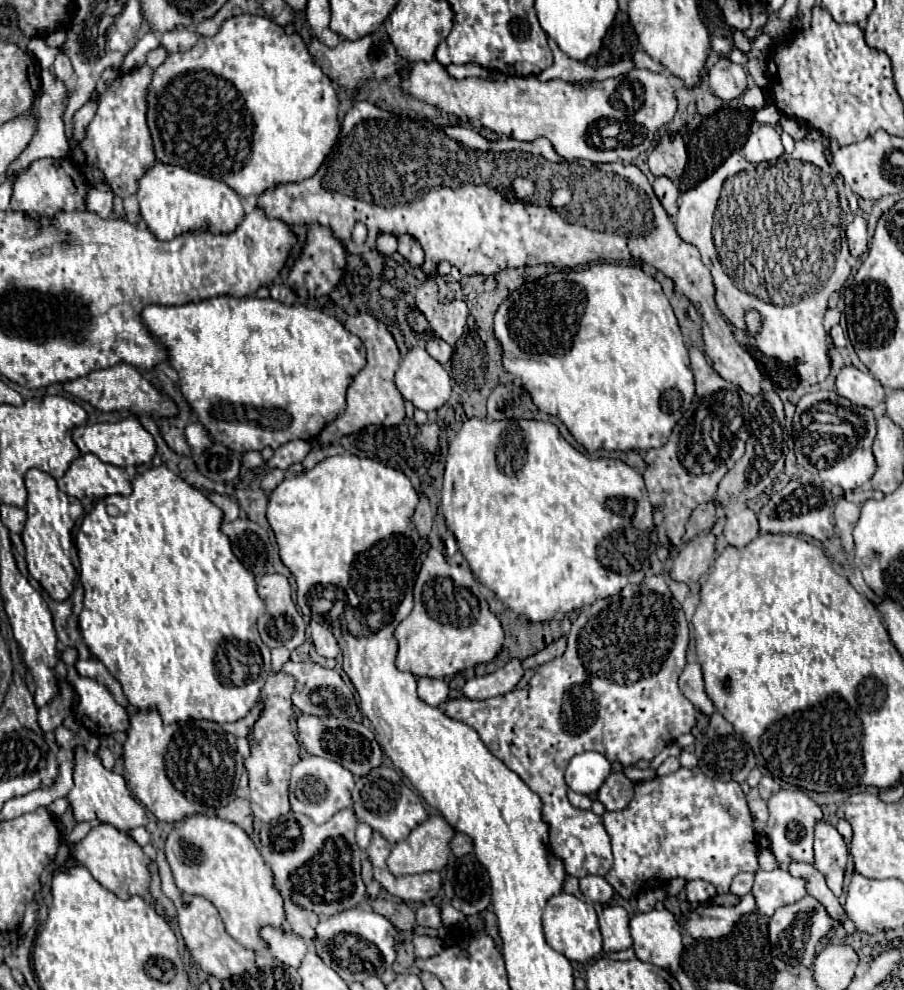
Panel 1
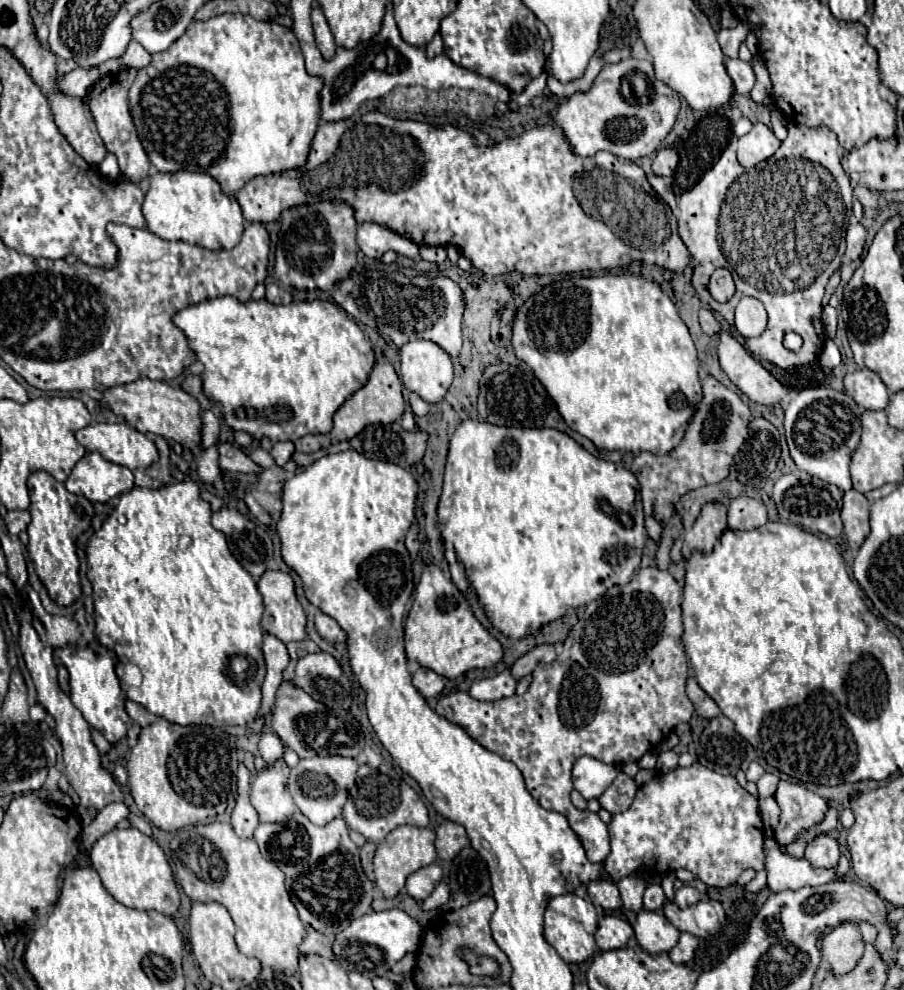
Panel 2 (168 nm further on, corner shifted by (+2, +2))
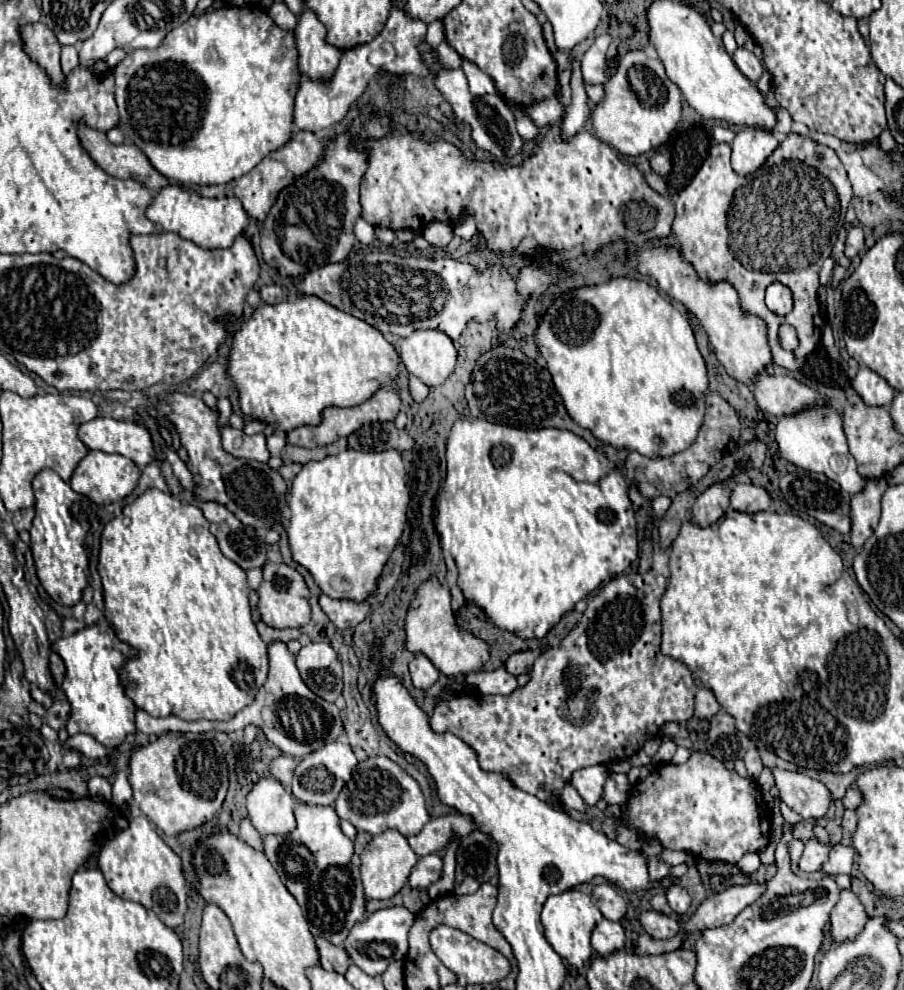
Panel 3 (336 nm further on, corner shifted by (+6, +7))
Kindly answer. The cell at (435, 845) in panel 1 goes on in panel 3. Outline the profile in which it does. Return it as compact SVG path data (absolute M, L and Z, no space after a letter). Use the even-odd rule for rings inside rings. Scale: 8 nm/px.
M387 830L379 836L373 836L373 840L361 852L361 882L365 898L367 900L393 898L405 886L409 872L415 864L417 854L411 850L407 838L401 836L397 830Z

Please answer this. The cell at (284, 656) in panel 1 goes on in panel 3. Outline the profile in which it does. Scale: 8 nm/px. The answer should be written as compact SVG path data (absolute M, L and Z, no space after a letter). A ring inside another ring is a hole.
M247 818L241 820L241 826L239 826L239 838L241 838L245 844L249 844L251 848L263 852L263 838L261 838L261 834L255 830L255 826L251 826L251 822L249 822Z

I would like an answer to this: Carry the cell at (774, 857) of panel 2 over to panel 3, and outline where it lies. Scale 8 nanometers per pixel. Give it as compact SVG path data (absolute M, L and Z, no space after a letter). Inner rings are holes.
M833 844L829 860L823 864L823 870L831 872L831 874L849 874L851 866L853 866L853 856L855 856L853 846Z

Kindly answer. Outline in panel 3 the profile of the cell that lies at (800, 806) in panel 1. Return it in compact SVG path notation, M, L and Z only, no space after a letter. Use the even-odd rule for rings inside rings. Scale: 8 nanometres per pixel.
M773 768L773 776L781 800L793 812L801 814L805 820L809 818L819 820L825 816L831 804L831 794L823 782L813 780L811 776L801 772L791 772L781 768Z

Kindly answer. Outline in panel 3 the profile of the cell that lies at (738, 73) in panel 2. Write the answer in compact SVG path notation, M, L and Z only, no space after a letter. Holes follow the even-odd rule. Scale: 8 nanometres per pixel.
M737 48L733 60L735 60L737 68L739 68L751 82L757 82L757 80L761 78L761 74L765 72L765 66L761 64L761 60L759 60L753 52L749 52L749 50L745 50L745 48Z

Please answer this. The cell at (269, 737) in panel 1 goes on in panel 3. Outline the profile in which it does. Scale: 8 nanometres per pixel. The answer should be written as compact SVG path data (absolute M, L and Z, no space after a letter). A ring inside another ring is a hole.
M261 778L247 796L247 810L259 834L289 834L295 830L293 794L275 778Z

